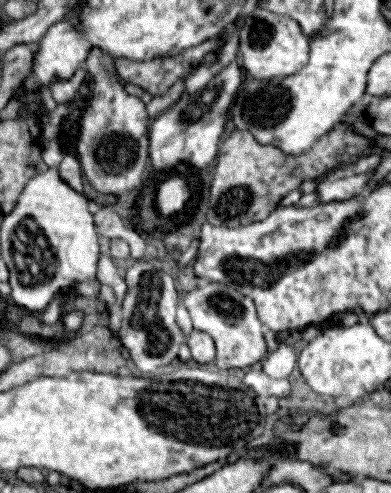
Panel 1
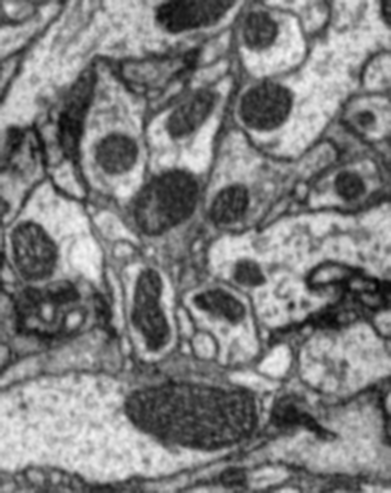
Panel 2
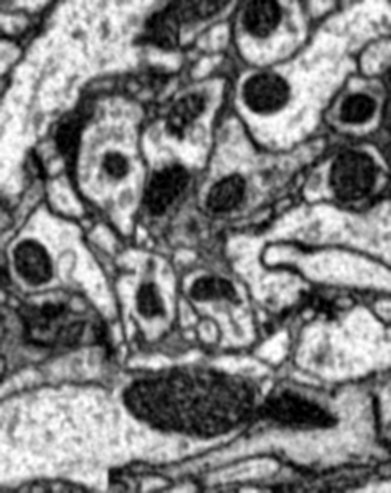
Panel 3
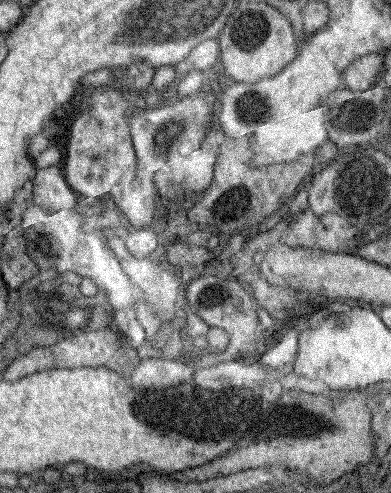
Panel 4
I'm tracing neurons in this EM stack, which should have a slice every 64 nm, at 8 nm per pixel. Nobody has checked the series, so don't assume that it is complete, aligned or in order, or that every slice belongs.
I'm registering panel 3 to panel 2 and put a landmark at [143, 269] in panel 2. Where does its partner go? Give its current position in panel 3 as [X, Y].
[145, 257]

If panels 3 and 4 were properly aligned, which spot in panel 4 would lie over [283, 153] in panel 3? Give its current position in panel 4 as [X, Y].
[291, 161]

